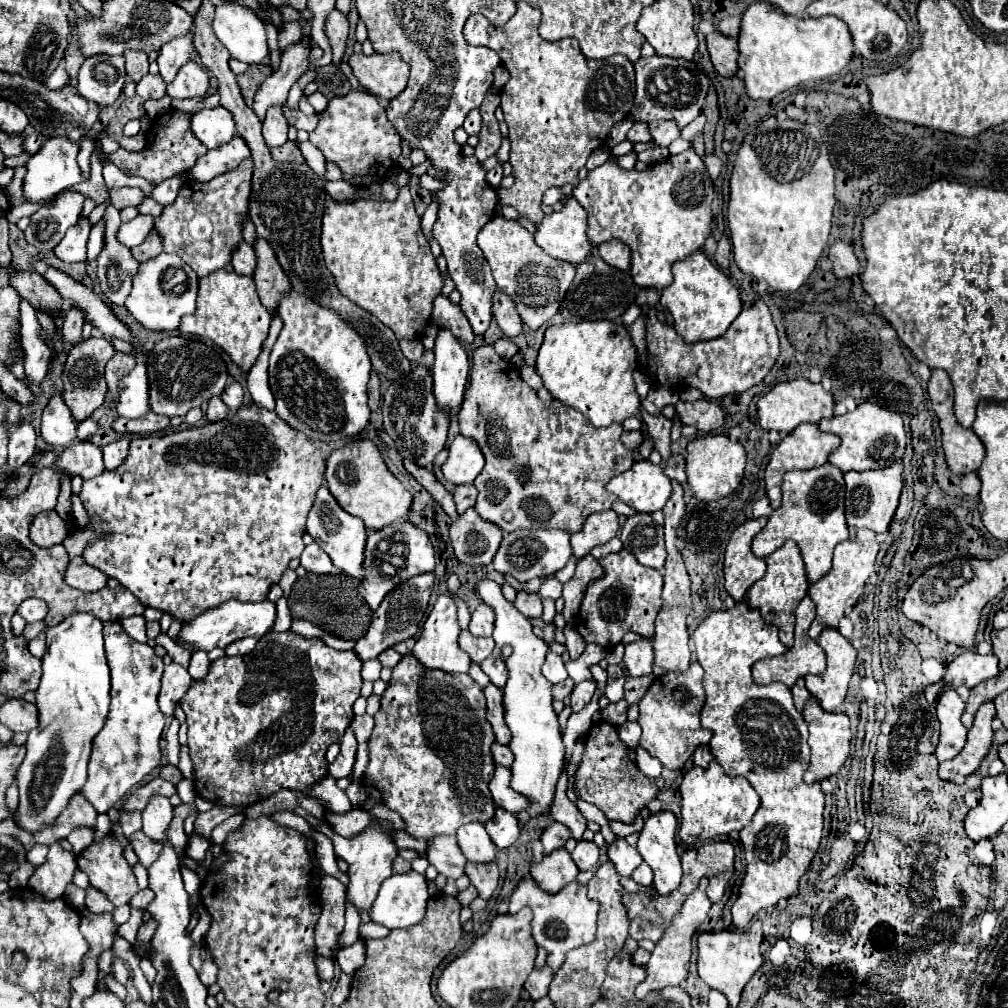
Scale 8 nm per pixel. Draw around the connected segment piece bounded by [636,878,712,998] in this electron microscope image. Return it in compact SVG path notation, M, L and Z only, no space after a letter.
M702 878L696 892L688 896L688 900L684 902L684 906L680 908L680 912L676 914L676 918L670 922L668 930L664 932L662 940L656 944L648 964L646 964L646 980L638 984L636 988L636 996L638 998L644 998L648 992L652 990L662 990L664 986L680 986L686 978L688 978L688 968L690 968L690 956L692 956L692 936L696 934L698 926L706 920L710 908L712 908L712 902L710 898L706 896L706 888L708 888L708 880Z

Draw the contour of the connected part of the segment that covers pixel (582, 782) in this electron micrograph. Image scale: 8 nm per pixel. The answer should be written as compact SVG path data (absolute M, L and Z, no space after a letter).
M600 720L588 730L584 756L576 776L576 790L586 802L598 806L608 820L632 824L636 816L658 796L660 786L658 780L640 772L636 762L630 758L630 748L620 740L616 726Z

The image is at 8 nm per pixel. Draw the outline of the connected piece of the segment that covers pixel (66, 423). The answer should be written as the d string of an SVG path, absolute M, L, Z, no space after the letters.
M54 394L44 408L40 432L50 446L70 446L76 440L78 424L80 422L72 418L68 406L64 406L62 394Z

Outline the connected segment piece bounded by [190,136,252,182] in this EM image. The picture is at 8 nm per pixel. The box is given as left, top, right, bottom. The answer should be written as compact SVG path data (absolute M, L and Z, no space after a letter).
M236 136L232 138L232 142L208 150L202 158L198 158L196 166L190 170L190 178L200 180L200 182L208 182L228 170L234 170L244 158L250 158L250 148L248 144L244 144L244 138Z

